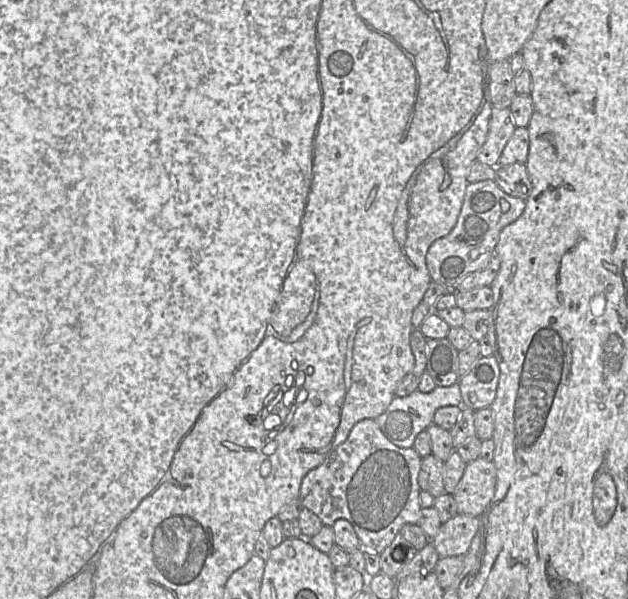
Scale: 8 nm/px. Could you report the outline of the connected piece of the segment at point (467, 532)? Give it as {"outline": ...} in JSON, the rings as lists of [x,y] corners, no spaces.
{"outline":[[[457,514],[442,523],[437,535],[430,540],[440,557],[465,556],[475,536],[480,534],[479,517]]]}

